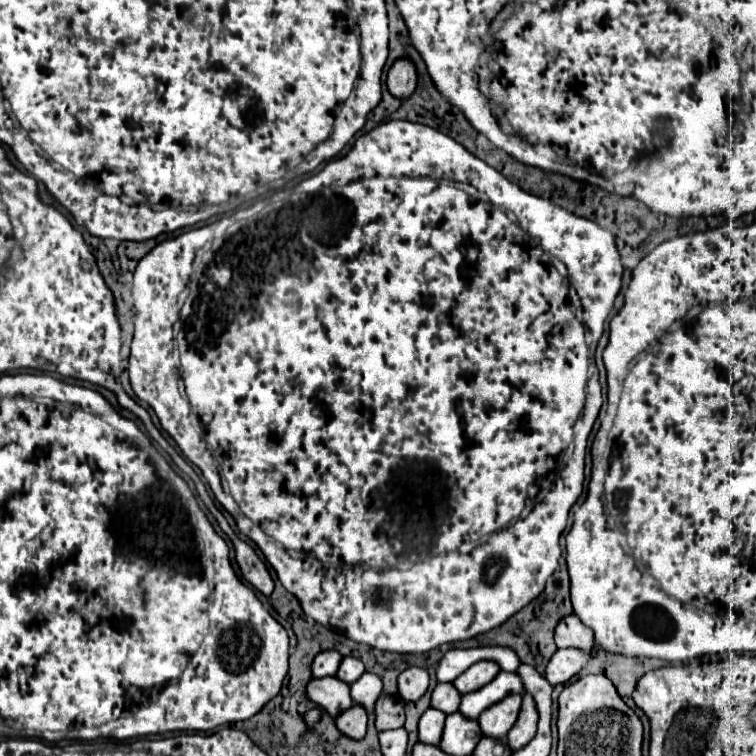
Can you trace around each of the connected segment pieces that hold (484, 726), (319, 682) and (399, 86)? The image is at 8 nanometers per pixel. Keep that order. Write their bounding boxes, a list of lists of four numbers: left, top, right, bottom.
[[478,695,522,739],[308,677,354,717],[388,57,416,99]]

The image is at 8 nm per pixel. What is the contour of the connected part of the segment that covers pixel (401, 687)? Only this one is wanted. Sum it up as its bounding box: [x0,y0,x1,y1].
[398,667,428,701]

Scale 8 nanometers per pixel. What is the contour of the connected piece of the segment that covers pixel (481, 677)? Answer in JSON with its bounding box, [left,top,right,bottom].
[454,661,500,695]

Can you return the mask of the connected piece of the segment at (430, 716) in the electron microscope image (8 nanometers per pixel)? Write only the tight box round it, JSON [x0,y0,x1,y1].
[418,707,446,745]

